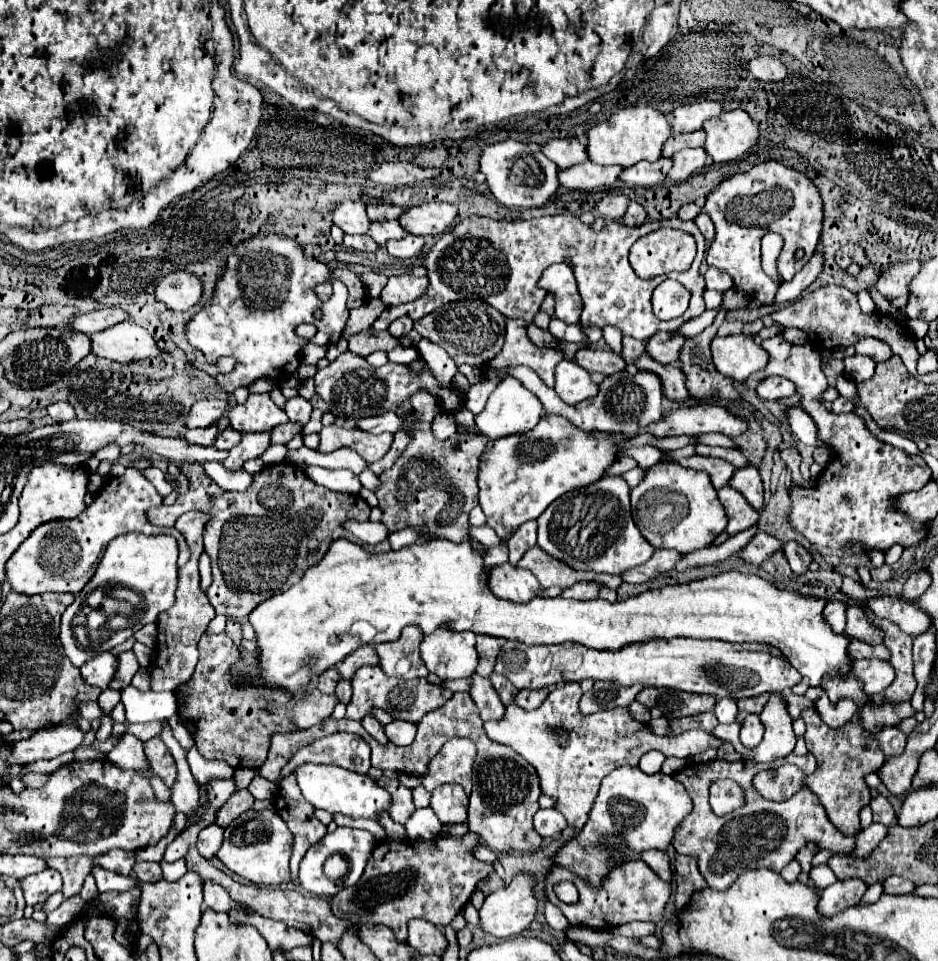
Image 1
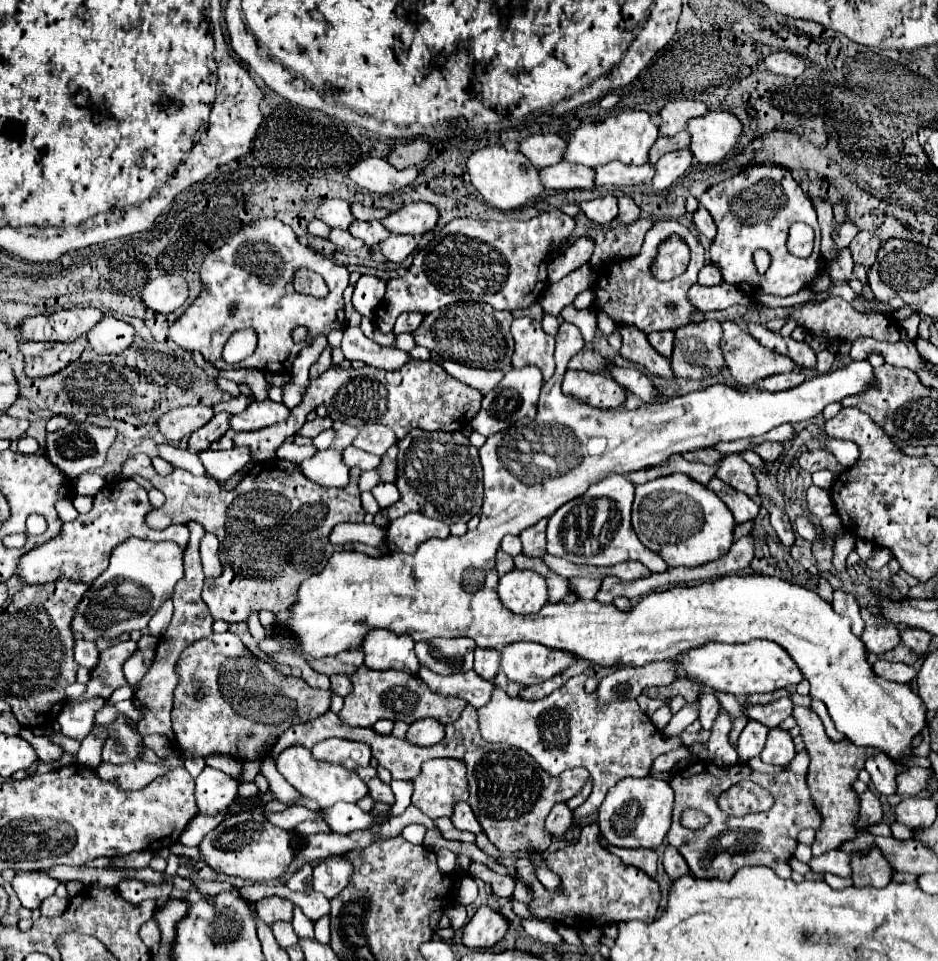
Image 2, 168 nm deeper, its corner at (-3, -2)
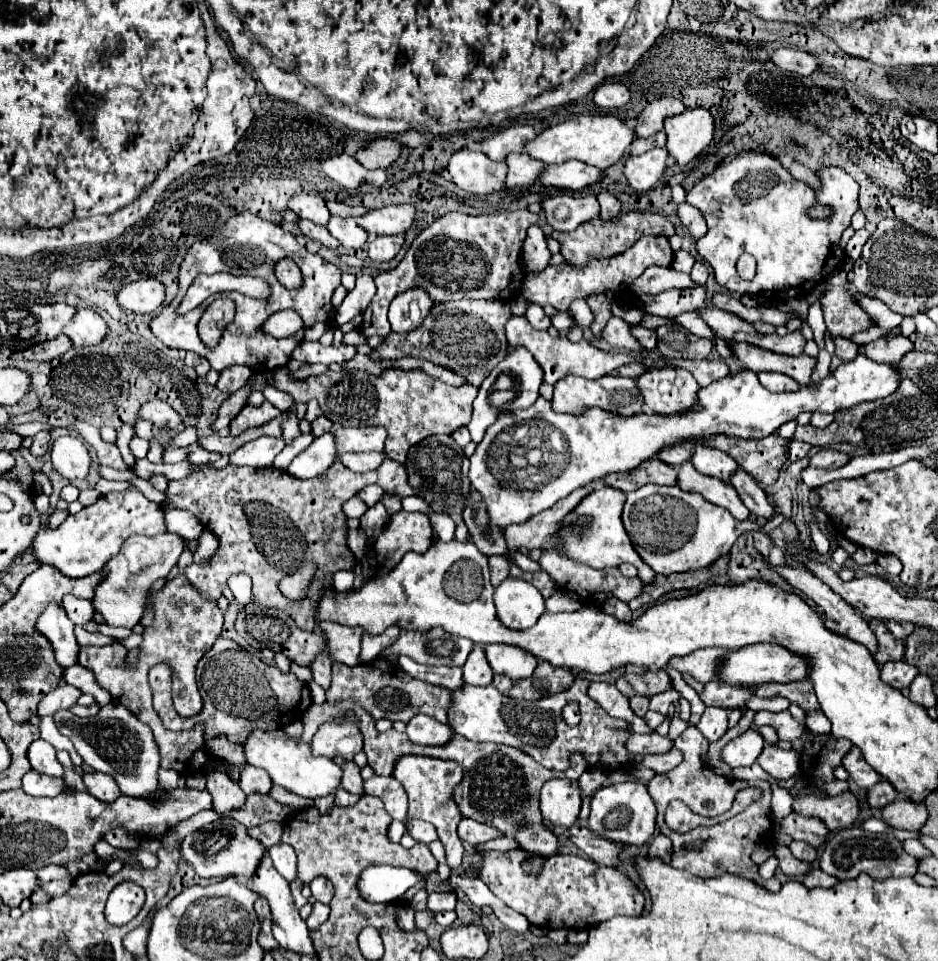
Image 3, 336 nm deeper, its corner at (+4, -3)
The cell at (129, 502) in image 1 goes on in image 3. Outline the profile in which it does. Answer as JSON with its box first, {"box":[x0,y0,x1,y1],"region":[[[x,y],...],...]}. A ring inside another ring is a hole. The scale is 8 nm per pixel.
{"box":[34,486,166,578],"region":[[[132,486],[126,492],[100,496],[96,504],[68,516],[56,530],[42,528],[34,538],[34,554],[40,564],[50,564],[70,578],[82,578],[100,572],[130,534],[154,536],[162,532],[166,532],[162,508]]]}

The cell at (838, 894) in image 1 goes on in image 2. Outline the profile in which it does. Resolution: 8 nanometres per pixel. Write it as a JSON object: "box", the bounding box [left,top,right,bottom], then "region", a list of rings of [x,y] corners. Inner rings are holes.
{"box":[851,849,893,887],"region":[[[871,849],[865,857],[851,859],[853,887],[885,887],[891,881],[893,869],[881,857],[877,849]]]}

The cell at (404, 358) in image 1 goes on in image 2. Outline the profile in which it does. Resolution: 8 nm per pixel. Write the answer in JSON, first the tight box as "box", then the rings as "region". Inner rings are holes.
{"box":[343,327,411,371],"region":[[[347,327],[343,333],[343,353],[349,361],[363,361],[365,365],[395,371],[409,363],[411,355],[395,347],[381,347],[367,339],[359,327]]]}

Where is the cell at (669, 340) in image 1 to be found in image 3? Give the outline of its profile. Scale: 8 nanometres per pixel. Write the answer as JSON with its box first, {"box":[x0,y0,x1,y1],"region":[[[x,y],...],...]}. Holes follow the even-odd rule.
{"box":[632,326,656,352],"region":[[[634,326],[632,334],[634,334],[634,338],[638,338],[638,342],[642,342],[644,350],[652,352],[656,348],[656,332],[654,330],[648,330],[644,326]]]}

